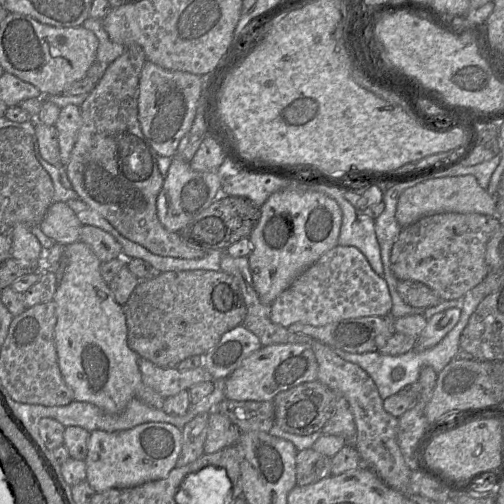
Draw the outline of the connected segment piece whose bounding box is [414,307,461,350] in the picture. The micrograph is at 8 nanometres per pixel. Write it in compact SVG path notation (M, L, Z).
M448 309L427 320L426 327L416 339L415 350L425 350L437 345L458 323L461 309Z

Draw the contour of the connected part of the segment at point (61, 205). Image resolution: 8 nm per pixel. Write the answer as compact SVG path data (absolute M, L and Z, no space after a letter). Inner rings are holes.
M53 202L38 225L47 237L61 245L80 240L82 224L65 202Z

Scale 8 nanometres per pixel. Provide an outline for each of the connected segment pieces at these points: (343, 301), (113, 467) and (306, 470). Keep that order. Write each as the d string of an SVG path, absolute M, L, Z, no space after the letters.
M339 246L324 253L299 275L270 305L271 320L285 328L301 322L324 326L367 316L389 316L392 298L385 279L376 274L360 250Z
M147 422L115 432L94 430L89 432L87 447L85 481L96 492L131 488L167 477L176 467L182 448L182 432L165 422Z
M312 448L300 450L296 455L296 482L307 486L331 476L331 458Z

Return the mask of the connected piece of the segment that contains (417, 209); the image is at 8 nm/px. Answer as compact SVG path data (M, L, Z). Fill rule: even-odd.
M472 175L435 178L403 191L398 199L395 217L401 227L407 227L426 216L445 212L497 217L496 197L483 189Z

